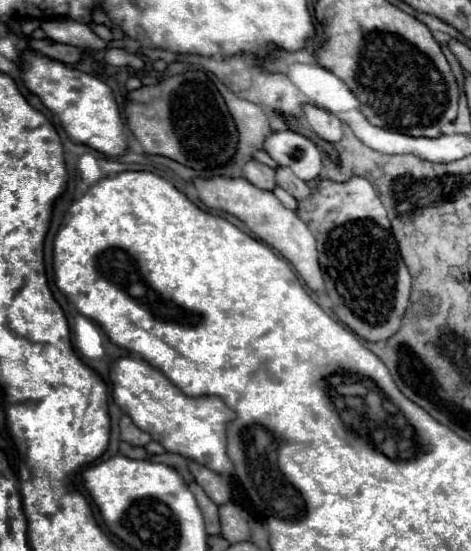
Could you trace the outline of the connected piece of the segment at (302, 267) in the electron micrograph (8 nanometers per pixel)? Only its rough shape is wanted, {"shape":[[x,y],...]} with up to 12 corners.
{"shape":[[197,177],[199,199],[241,219],[323,291],[315,235],[243,177]]}

